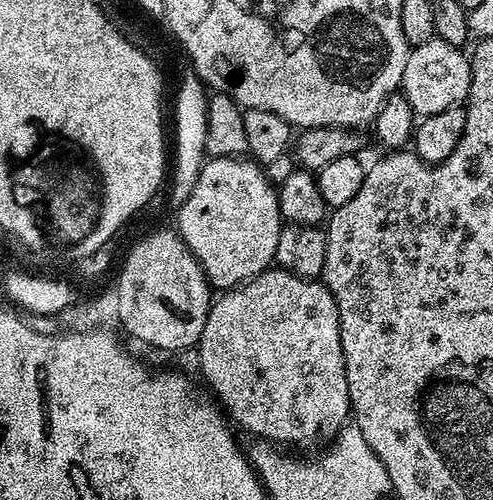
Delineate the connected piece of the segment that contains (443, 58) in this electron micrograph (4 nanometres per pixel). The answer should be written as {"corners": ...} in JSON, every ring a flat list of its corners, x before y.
{"corners":[[436,37,410,50,400,88,411,103,416,116,430,117,453,106,462,106,468,100,471,85,471,59,466,52,465,54,463,52,465,51,460,46]]}

